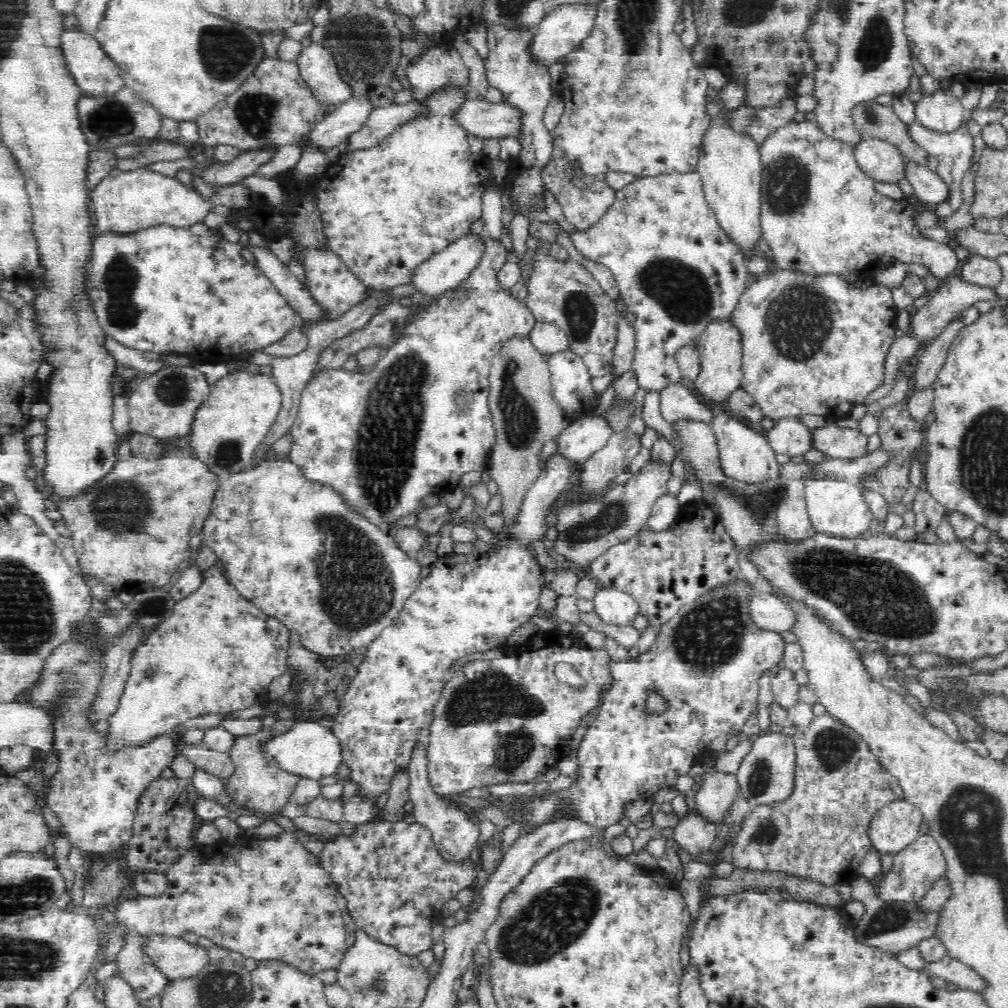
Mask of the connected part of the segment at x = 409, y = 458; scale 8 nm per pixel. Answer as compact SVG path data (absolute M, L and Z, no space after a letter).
M489 237L485 238L486 251L478 266L456 289L448 290L436 298L426 300L432 302L430 306L425 306L418 319L412 320L410 324L404 326L400 332L400 340L384 350L380 360L372 366L372 371L368 374L354 370L346 372L343 368L336 370L324 370L315 372L310 382L304 387L300 397L298 412L295 414L294 422L288 432L291 439L290 452L287 455L289 461L297 466L299 474L313 482L328 486L335 491L337 496L349 506L359 516L364 517L368 522L379 526L380 524L392 524L398 518L413 513L420 507L420 500L427 494L444 494L452 488L458 486L463 474L471 471L486 470L490 467L490 454L495 444L495 428L493 418L488 404L489 396L489 376L494 355L501 349L502 343L506 342L511 336L528 336L532 325L536 322L534 315L526 304L519 302L509 290L502 290L496 282L496 272L502 268L502 264L507 261L507 251L501 242Z

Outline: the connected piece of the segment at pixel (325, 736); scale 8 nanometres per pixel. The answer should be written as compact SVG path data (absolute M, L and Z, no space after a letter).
M298 722L284 735L268 740L263 746L264 751L286 772L310 780L319 781L324 776L333 776L341 762L339 740L332 734L330 728L320 725L319 722Z

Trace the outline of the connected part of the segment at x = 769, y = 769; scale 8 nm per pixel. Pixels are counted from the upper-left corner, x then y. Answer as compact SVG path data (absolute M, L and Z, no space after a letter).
M763 732L753 737L753 747L750 752L742 758L738 770L734 774L739 785L741 797L746 798L751 806L760 806L766 804L778 804L785 802L790 796L793 796L795 788L795 744L793 737L783 732Z

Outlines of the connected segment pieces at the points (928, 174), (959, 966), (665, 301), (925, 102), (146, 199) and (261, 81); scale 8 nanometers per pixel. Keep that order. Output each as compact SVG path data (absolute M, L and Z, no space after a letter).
M908 162L906 181L913 187L916 198L926 206L933 208L948 201L951 196L950 186L938 177L935 168L928 169Z
M946 956L942 960L926 963L924 970L930 976L944 978L962 990L980 993L988 988L988 981L974 967L956 957Z
M697 171L689 173L673 173L670 175L657 175L656 177L640 177L626 184L622 190L614 191L614 204L606 210L606 213L600 218L590 229L581 232L572 232L569 238L574 244L574 248L578 250L580 256L584 256L586 260L592 260L604 268L608 268L614 276L616 284L619 288L619 296L622 296L622 302L626 306L626 310L634 316L632 320L632 330L634 330L634 354L632 354L632 370L635 374L635 381L642 390L648 392L660 392L670 384L678 383L681 377L681 370L675 361L674 353L681 346L693 344L697 338L704 332L704 329L715 321L728 320L732 310L734 310L738 299L743 290L748 286L752 276L746 266L747 261L740 255L738 247L734 247L730 243L730 239L726 237L724 231L720 229L715 221L712 211L708 207L708 203L704 199L702 189L702 180Z
M951 92L924 94L915 102L915 117L922 126L949 133L965 124L968 112Z
M113 169L106 178L95 184L91 204L98 233L109 231L127 235L161 224L186 228L192 223L202 223L204 217L218 205L218 198L214 194L206 200L198 191L190 190L176 177L168 178L148 169Z
M266 57L231 94L196 118L198 138L204 146L227 145L247 151L262 145L306 141L316 124L320 103L302 78L296 61Z

